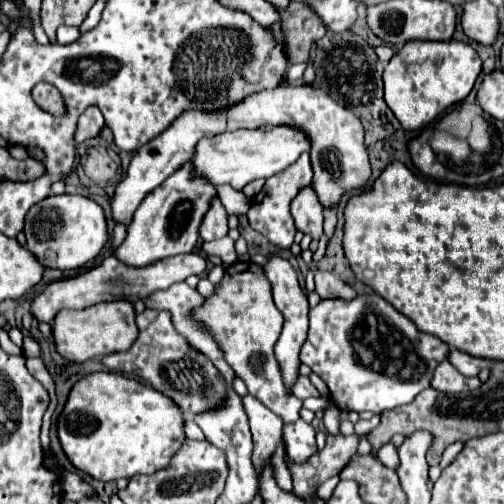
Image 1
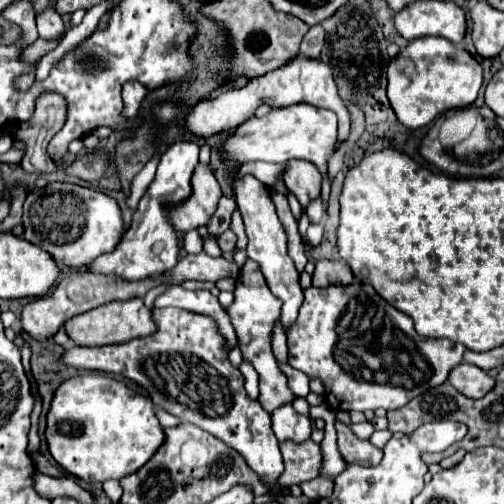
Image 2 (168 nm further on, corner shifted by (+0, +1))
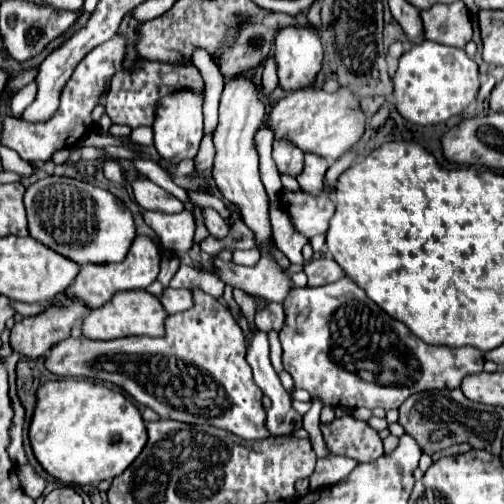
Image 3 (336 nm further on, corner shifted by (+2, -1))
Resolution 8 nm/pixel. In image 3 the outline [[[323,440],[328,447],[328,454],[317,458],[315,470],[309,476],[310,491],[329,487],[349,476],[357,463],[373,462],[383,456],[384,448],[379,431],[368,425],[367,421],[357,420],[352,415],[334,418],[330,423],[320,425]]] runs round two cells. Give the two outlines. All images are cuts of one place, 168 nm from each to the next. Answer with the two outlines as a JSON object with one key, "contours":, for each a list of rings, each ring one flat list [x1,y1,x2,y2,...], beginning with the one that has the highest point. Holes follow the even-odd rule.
{"contours":[[[352,415,334,418,330,423,320,425,320,429,329,452,352,458,357,463,373,462,385,454,379,431,371,428,367,421,357,420]],[[328,452,326,456,317,458,315,470,309,476,310,491,329,487,344,480,357,465,355,460,339,454]]]}

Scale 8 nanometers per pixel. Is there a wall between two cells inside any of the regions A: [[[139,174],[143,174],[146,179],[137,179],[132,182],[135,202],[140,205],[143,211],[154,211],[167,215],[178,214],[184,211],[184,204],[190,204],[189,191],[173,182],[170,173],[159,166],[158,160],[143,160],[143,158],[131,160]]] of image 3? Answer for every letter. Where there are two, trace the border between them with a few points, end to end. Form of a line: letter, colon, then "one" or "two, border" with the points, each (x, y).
A: two, border (146, 179), (148, 178), (175, 195), (183, 204)

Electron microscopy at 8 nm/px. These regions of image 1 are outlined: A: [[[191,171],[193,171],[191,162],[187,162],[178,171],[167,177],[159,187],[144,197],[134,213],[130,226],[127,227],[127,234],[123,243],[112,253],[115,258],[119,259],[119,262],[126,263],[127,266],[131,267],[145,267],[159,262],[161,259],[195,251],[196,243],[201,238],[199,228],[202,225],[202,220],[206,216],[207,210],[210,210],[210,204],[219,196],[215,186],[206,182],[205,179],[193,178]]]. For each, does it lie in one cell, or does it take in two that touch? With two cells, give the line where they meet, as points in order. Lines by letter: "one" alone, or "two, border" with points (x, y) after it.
A: one

